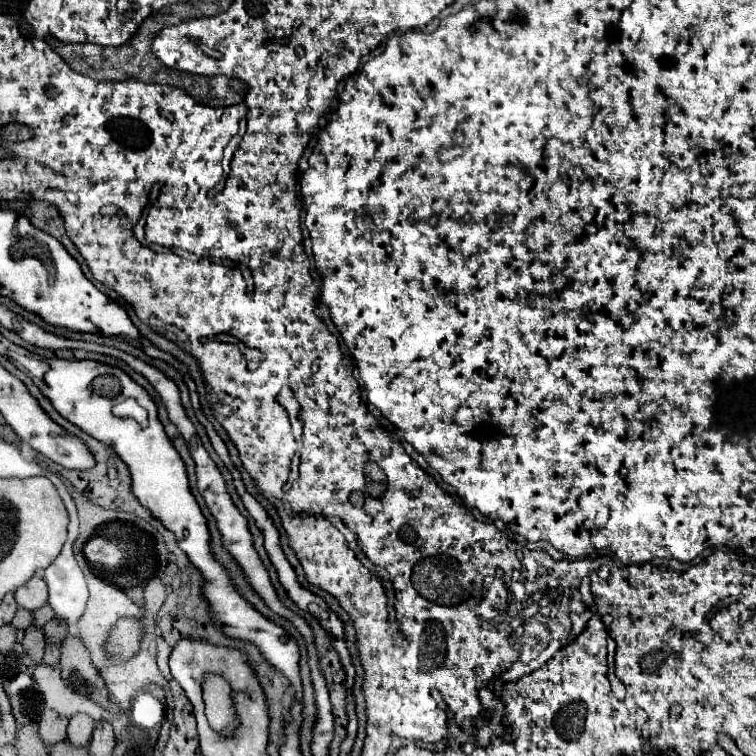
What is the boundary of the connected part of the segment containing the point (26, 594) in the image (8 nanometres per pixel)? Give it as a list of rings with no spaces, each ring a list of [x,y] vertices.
[[[32,576],[24,586],[20,586],[16,590],[16,602],[20,608],[26,608],[26,610],[36,610],[40,606],[46,604],[46,598],[48,598],[48,586],[44,582],[42,576]]]

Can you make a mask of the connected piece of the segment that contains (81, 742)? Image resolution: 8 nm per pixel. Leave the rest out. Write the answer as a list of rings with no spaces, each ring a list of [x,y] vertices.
[[[74,714],[68,724],[68,742],[74,746],[88,746],[96,722],[88,714]]]

